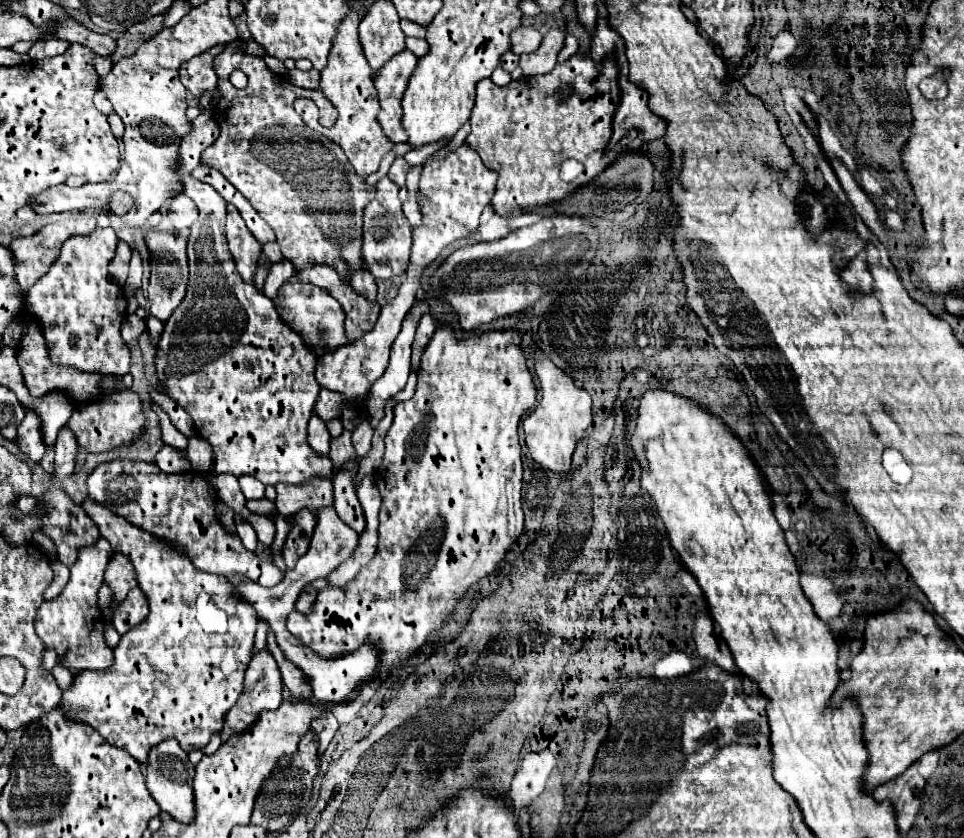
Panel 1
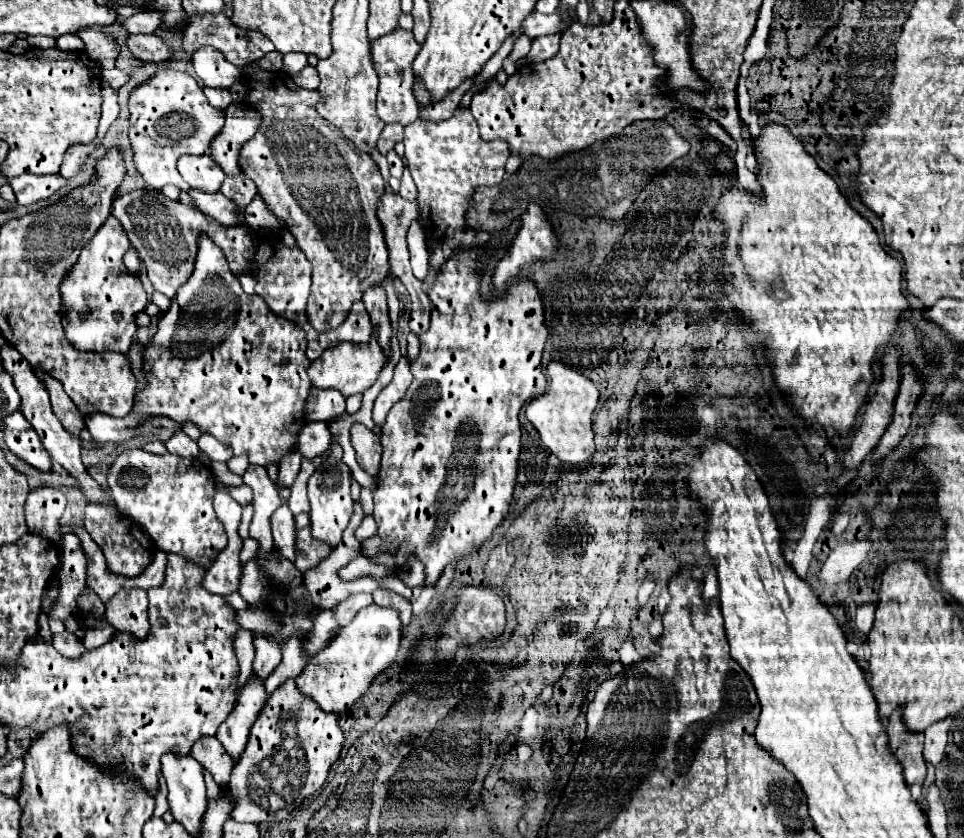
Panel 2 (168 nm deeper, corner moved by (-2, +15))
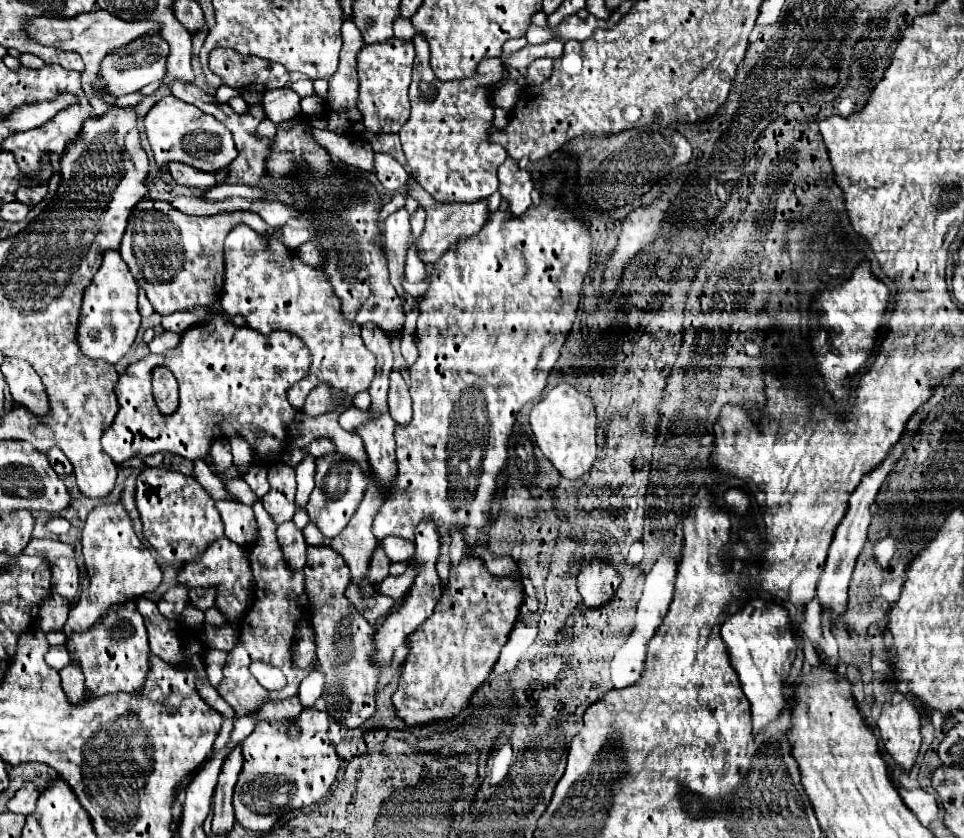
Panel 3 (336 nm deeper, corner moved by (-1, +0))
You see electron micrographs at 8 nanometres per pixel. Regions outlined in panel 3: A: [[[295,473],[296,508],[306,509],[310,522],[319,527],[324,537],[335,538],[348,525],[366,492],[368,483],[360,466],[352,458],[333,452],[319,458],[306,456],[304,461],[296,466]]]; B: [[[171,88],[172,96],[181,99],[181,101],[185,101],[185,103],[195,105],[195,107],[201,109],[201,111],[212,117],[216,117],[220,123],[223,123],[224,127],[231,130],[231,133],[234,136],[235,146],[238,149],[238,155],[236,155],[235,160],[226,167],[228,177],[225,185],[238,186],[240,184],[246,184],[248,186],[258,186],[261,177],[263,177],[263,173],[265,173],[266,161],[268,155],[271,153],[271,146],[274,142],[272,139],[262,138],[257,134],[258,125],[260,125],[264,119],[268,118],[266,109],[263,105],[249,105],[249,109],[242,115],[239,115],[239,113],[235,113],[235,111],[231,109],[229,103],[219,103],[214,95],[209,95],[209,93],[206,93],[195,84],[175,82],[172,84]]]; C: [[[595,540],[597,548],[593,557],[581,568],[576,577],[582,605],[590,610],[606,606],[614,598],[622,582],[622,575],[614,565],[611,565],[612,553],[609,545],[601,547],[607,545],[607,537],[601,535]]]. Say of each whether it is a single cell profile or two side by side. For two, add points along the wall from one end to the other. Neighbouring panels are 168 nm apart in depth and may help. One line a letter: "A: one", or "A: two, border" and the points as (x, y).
A: two, border (315, 458), (313, 488), (309, 493), (306, 508)
B: one
C: one

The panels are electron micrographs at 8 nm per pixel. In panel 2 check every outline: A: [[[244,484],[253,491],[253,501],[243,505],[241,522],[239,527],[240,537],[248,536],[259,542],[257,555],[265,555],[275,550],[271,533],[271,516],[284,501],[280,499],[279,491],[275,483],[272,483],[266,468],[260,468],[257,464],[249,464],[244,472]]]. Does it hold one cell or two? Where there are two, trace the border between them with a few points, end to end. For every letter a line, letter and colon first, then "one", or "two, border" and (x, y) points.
A: two, border (252, 502), (252, 517), (248, 528), (249, 535)

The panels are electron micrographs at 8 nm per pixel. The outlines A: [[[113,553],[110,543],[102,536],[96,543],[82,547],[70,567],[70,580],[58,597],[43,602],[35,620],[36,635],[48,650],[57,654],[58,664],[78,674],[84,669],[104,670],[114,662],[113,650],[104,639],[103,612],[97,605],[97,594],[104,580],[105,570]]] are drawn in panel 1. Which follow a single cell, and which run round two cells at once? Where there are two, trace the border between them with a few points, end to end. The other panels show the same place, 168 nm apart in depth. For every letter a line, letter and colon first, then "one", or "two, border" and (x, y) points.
A: one

